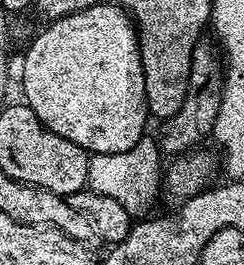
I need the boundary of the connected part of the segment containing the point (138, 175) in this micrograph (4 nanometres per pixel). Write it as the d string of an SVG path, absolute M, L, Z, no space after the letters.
M143 137L132 145L132 149L124 149L124 153L100 153L91 155L88 161L88 181L86 187L96 193L104 193L104 197L113 197L120 201L124 209L128 209L131 217L146 217L158 203L158 194L164 191L164 160L159 144Z

